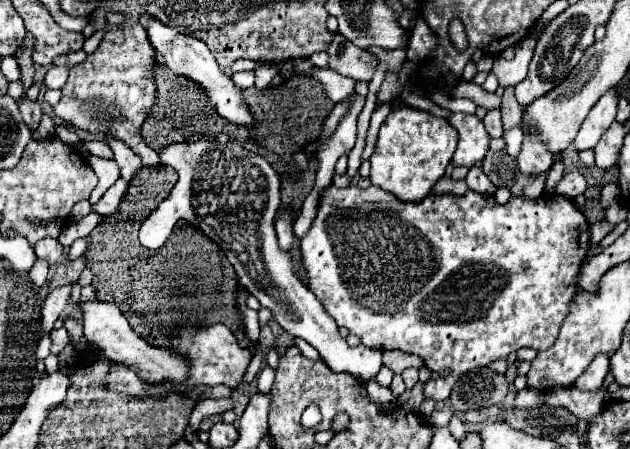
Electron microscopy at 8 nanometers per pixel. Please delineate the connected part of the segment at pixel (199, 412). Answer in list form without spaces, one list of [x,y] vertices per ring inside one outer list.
[[[203,399],[203,401],[197,401],[193,411],[191,411],[191,419],[189,419],[193,431],[197,433],[197,425],[201,423],[201,419],[205,419],[209,415],[219,415],[225,409],[233,409],[233,401],[231,399],[225,399],[225,403],[223,403],[223,399]]]

